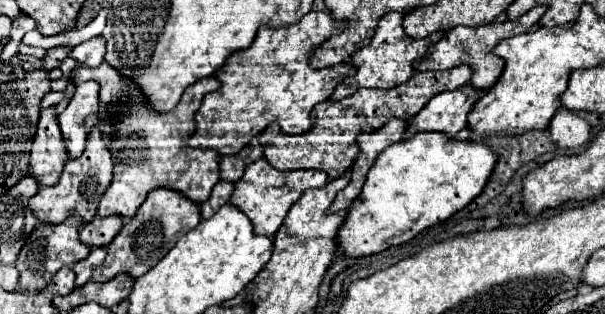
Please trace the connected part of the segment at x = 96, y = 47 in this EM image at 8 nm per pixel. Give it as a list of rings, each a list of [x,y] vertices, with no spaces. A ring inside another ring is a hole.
[[[96,36],[96,38],[92,38],[88,42],[82,42],[80,46],[72,48],[68,56],[74,58],[76,62],[84,64],[84,66],[100,66],[102,60],[104,60],[104,52],[106,52],[104,38]]]

